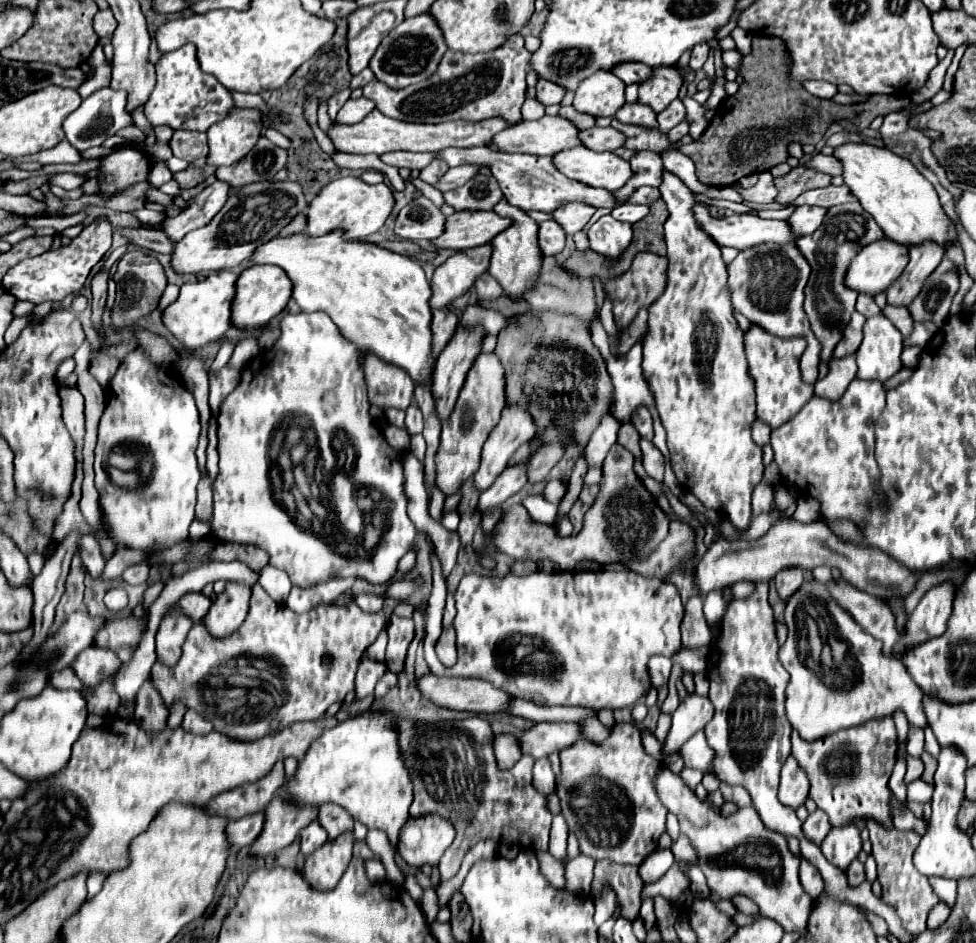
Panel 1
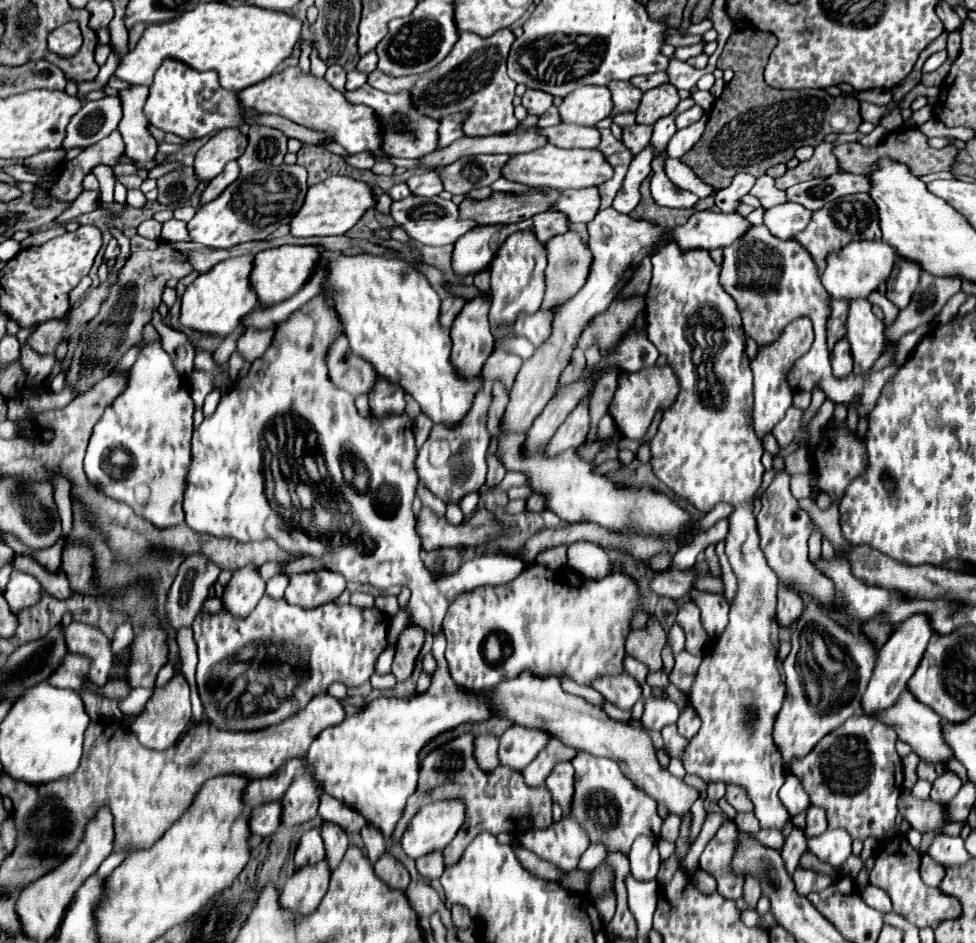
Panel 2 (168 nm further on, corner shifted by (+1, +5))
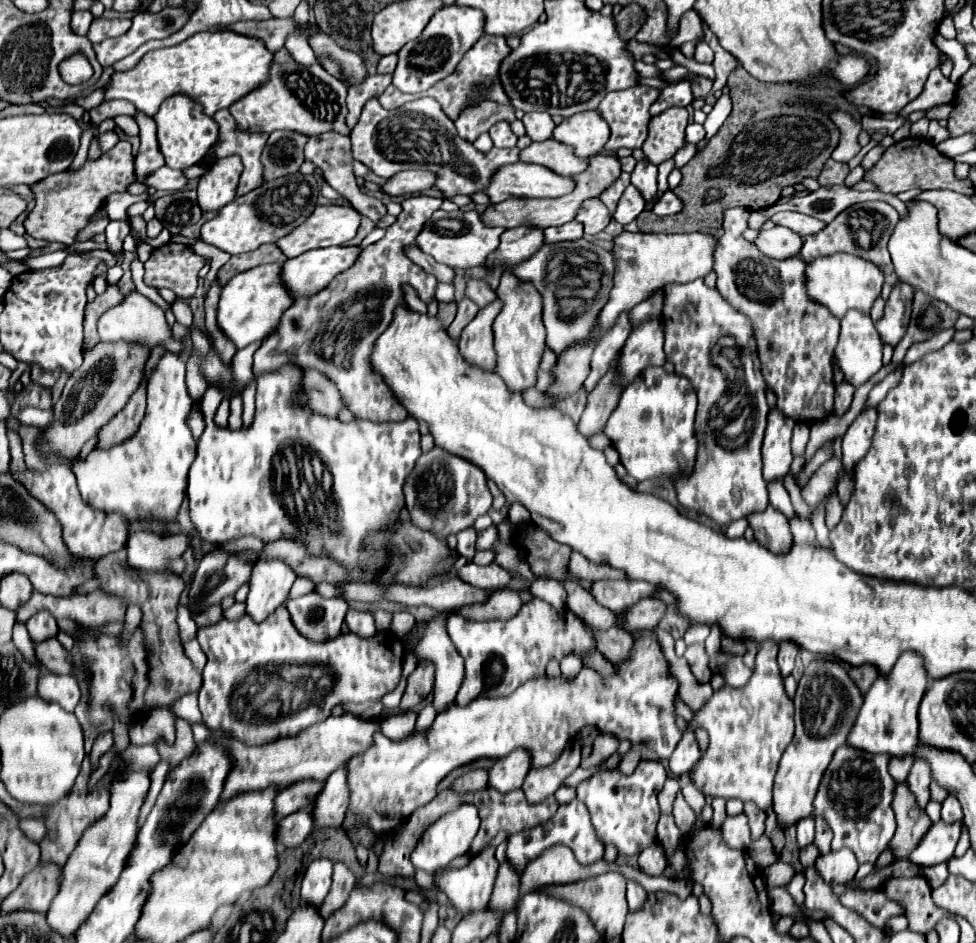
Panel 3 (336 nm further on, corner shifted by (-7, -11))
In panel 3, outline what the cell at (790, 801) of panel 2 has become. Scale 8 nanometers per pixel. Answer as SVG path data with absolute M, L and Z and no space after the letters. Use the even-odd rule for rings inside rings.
M808 816L808 818L798 820L796 832L798 832L798 846L800 848L812 844L812 840L814 840L814 818Z

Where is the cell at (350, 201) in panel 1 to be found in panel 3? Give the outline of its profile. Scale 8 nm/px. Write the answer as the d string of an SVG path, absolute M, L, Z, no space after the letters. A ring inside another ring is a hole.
M328 204L328 206L316 206L316 210L308 216L306 222L302 222L292 234L284 236L284 240L278 240L276 244L280 246L280 250L288 256L288 258L296 258L312 248L328 248L328 246L342 246L344 242L350 242L360 226L362 214L346 204L346 206L338 206L338 204Z

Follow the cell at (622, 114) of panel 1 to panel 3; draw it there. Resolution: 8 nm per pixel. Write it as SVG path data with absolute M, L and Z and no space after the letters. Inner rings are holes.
M648 158L638 160L634 172L632 172L632 184L636 188L640 188L642 196L646 202L656 198L656 174L658 174L658 166L652 164Z

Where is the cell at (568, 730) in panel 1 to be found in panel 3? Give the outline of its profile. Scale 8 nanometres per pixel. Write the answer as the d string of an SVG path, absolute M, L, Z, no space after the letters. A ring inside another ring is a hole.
M516 748L508 756L496 760L490 768L490 784L500 792L512 792L522 788L526 774L532 770L532 752L526 748Z

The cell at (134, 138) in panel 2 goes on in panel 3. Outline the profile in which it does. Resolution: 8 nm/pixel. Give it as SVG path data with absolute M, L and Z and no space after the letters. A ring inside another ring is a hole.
M162 166L146 178L146 186L156 188L156 190L166 190L166 192L176 192L176 190L182 190L186 186L186 178L182 176L180 170Z

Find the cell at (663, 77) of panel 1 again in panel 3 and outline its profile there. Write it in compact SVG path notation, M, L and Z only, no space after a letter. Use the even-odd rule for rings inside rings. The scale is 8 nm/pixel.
M672 106L664 110L660 116L650 120L650 132L642 146L648 160L660 164L676 154L680 146L684 146L684 130L688 126L686 108Z

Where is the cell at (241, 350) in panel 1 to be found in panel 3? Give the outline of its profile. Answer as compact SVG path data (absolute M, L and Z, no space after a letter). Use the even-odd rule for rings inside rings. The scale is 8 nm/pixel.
M412 196L402 202L402 214L396 224L386 228L386 236L364 248L352 268L338 274L330 286L318 292L312 298L296 298L294 304L282 314L278 330L262 342L254 354L254 376L262 376L278 370L282 364L294 360L300 362L300 368L316 368L326 372L342 392L348 410L358 418L372 422L400 422L408 418L406 408L392 396L392 390L376 376L368 364L374 340L388 328L392 322L392 308L404 304L402 284L408 282L418 290L418 296L424 302L434 298L436 278L426 274L420 266L412 264L402 252L406 244L414 244L424 222L442 206L442 198L434 196ZM330 314L332 314L332 332L330 332Z

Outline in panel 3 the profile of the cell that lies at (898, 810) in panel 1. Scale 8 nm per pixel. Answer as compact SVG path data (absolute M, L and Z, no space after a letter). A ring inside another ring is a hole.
M940 862L936 866L924 868L924 878L932 888L938 888L948 878L948 862Z

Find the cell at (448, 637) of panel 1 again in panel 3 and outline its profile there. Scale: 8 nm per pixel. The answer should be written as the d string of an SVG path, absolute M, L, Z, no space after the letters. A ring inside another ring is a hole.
M402 712L402 714L386 714L380 720L380 730L384 736L388 736L390 740L404 740L404 736L408 736L414 726L416 726L416 712Z

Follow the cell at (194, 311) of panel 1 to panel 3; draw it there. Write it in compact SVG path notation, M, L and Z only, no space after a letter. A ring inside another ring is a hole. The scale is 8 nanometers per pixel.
M264 264L240 272L228 280L228 284L222 288L220 294L216 322L218 328L224 332L224 336L232 340L238 350L242 350L248 344L258 342L266 334L270 334L278 326L280 316L290 304L292 298L288 296L280 280L280 264Z

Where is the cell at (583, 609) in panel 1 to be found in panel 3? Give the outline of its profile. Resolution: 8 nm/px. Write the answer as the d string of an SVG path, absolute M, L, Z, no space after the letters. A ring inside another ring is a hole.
M540 598L526 602L510 620L476 622L460 614L448 618L448 634L464 658L464 680L456 696L456 704L466 706L478 696L510 696L518 686L532 678L542 678L550 660L562 660L568 654L586 660L590 650L596 650L594 628L578 618L570 608L560 614L554 606ZM504 662L504 672L502 672Z

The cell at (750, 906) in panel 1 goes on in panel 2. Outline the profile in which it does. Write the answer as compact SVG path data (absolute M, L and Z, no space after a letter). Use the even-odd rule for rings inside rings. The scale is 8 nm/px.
M746 876L746 884L744 884L744 900L746 900L746 904L750 904L754 908L760 894L762 894L760 892L760 880L756 880L756 876Z

